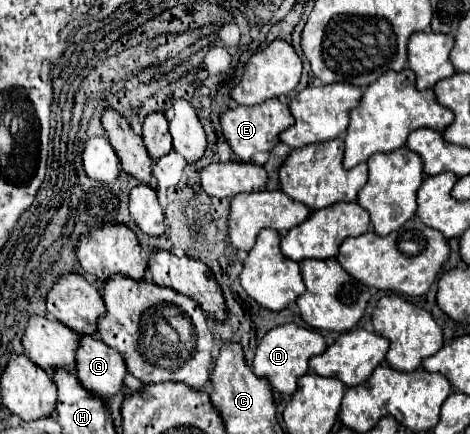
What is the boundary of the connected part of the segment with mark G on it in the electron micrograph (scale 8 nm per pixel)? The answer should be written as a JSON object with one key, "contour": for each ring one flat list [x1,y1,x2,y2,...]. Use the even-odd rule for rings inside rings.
{"contour":[[84,334,76,350,76,376,86,390,106,400,122,388,126,376,124,358,104,344,98,334]]}

